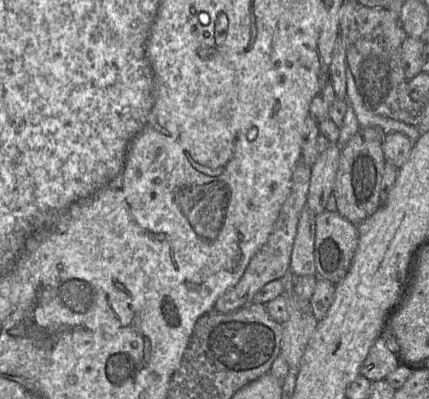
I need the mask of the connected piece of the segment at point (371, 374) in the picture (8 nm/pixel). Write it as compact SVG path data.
M378 337L370 348L360 368L360 375L371 382L384 380L398 368L392 352L384 341Z

